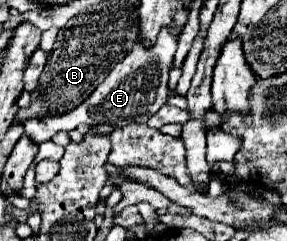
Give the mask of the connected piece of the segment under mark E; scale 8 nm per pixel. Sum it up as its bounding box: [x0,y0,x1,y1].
[24,28,176,144]

